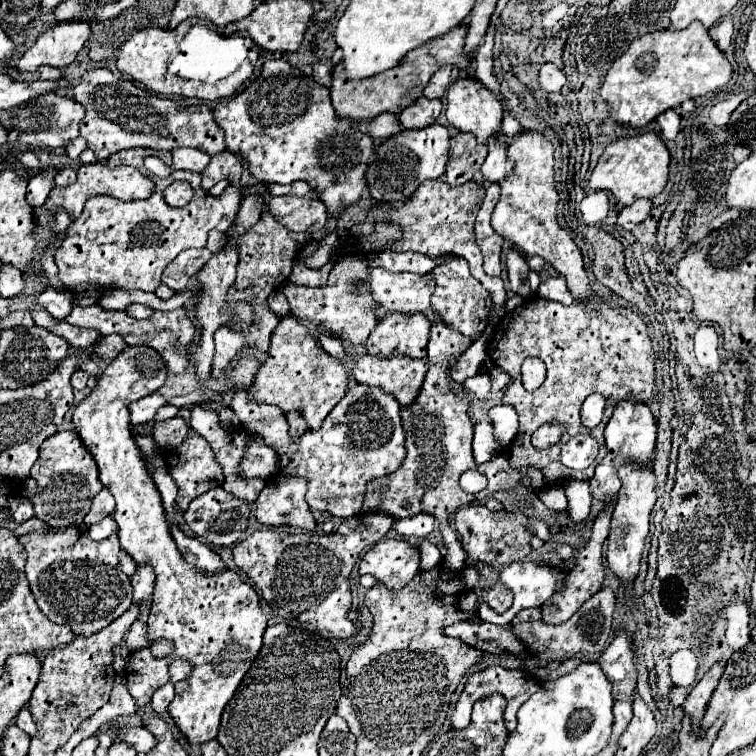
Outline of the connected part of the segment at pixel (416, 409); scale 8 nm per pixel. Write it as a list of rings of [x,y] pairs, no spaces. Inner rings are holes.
[[[436,323],[432,325],[432,331],[430,331],[430,343],[428,343],[428,373],[424,377],[424,383],[420,387],[420,393],[418,397],[414,399],[414,405],[410,407],[404,407],[400,411],[400,417],[402,417],[402,427],[406,431],[406,459],[402,461],[402,467],[390,475],[384,475],[380,479],[374,479],[374,485],[368,485],[370,491],[366,491],[366,497],[364,497],[364,507],[362,511],[382,511],[382,513],[388,513],[392,517],[408,517],[408,515],[414,515],[418,511],[426,511],[434,517],[440,519],[442,525],[448,525],[448,515],[454,513],[458,507],[464,507],[464,505],[470,505],[472,501],[476,499],[484,499],[486,495],[490,493],[496,493],[496,491],[502,491],[502,489],[514,489],[518,483],[520,483],[520,477],[522,475],[528,475],[532,479],[532,487],[538,489],[538,487],[544,487],[544,477],[542,477],[542,471],[538,467],[522,467],[520,471],[518,469],[512,469],[508,465],[508,459],[505,455],[500,454],[495,459],[486,462],[481,465],[474,465],[474,457],[472,457],[472,421],[468,417],[468,401],[466,401],[466,395],[464,395],[464,387],[460,383],[454,383],[454,379],[450,379],[448,371],[450,367],[454,365],[456,357],[460,357],[464,353],[464,349],[468,347],[468,341],[458,333],[458,331],[452,331],[448,329],[444,323]],[[468,469],[475,469],[482,472],[488,477],[488,487],[476,495],[470,495],[470,493],[464,493],[458,485],[458,479],[464,471]],[[386,485],[388,491],[384,495],[378,493],[378,489]]]

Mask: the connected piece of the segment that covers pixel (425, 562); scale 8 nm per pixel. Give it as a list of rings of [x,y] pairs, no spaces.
[[[430,541],[420,543],[418,551],[420,551],[420,569],[422,571],[432,571],[442,561],[442,555],[440,555],[438,547],[432,545]]]

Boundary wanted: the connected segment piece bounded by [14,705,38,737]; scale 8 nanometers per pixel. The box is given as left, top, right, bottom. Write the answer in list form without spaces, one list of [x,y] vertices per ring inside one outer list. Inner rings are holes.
[[[24,705],[24,707],[20,709],[20,713],[16,715],[16,721],[14,721],[14,723],[16,723],[24,733],[28,733],[30,737],[32,737],[32,735],[38,735],[38,729],[36,729],[36,723],[34,723],[30,711],[28,711],[28,705]]]

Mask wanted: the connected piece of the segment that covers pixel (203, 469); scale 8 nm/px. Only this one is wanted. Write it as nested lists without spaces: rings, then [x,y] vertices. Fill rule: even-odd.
[[[190,435],[186,437],[178,447],[174,447],[168,453],[168,471],[172,475],[172,479],[178,485],[178,497],[176,497],[176,505],[180,511],[188,509],[188,503],[192,499],[196,499],[198,495],[206,493],[212,487],[218,487],[224,483],[224,475],[222,475],[222,467],[220,463],[214,459],[212,447],[206,443],[206,439],[202,439],[200,435]]]

